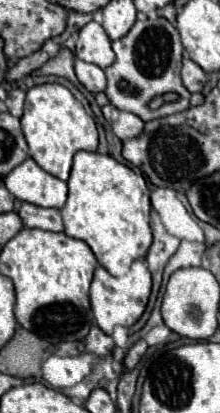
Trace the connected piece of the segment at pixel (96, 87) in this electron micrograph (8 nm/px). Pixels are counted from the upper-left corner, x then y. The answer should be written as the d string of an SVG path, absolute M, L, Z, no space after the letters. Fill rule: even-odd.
M75 60L75 74L77 74L79 82L93 94L103 92L105 86L107 86L105 72L95 64L89 64L89 62L83 62L83 60Z

